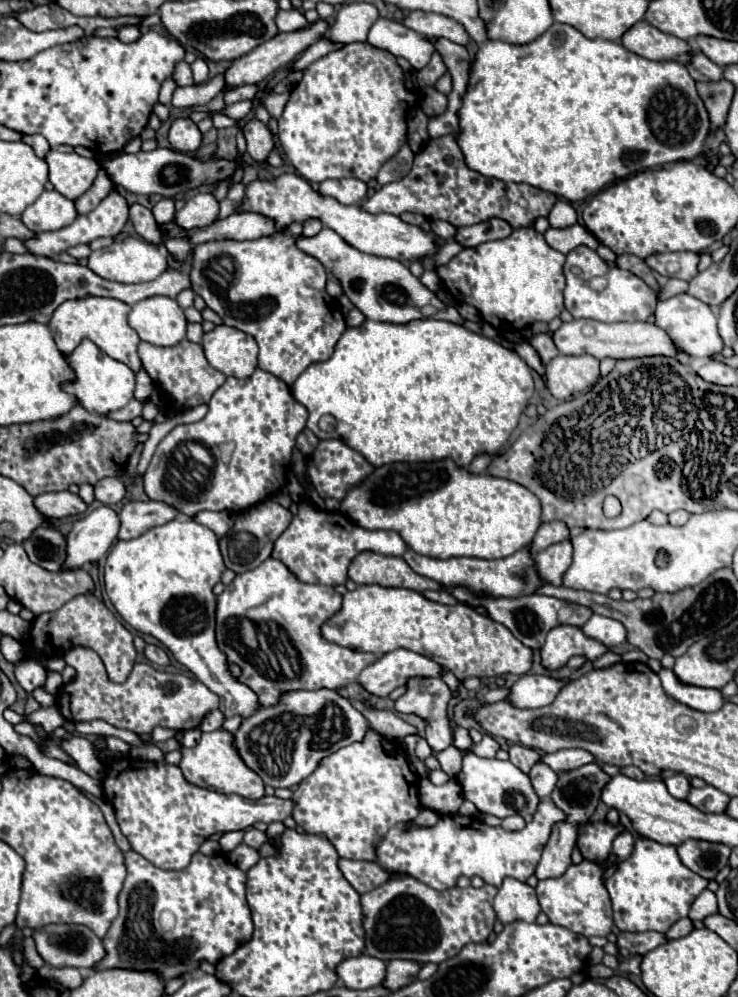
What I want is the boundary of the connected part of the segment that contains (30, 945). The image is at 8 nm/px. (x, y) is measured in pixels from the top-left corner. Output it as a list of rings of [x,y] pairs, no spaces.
[[[24,938],[24,956],[26,956],[26,962],[30,964],[30,966],[36,966],[36,968],[42,968],[46,962],[40,958],[40,954],[38,954],[38,950],[36,950],[36,944],[34,944],[34,940],[32,938]]]

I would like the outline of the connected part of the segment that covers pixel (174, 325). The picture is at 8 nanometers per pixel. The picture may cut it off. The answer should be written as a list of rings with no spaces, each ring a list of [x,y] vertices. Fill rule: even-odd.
[[[152,296],[136,302],[128,314],[128,324],[138,332],[140,340],[156,346],[174,346],[186,338],[186,318],[174,298]]]

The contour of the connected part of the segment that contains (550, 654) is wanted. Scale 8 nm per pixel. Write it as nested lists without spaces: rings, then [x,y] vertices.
[[[556,626],[548,632],[546,644],[540,650],[542,666],[552,672],[566,666],[568,658],[580,654],[588,660],[600,658],[608,648],[592,638],[586,638],[576,626]]]

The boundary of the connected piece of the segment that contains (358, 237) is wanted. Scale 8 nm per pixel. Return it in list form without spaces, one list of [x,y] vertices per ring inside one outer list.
[[[282,174],[272,180],[256,178],[246,186],[244,198],[236,212],[256,212],[264,214],[266,218],[272,218],[276,222],[276,230],[286,230],[292,222],[304,224],[310,218],[320,218],[320,222],[334,230],[338,236],[342,236],[344,242],[354,246],[356,250],[372,256],[384,256],[394,258],[402,264],[410,264],[414,260],[430,258],[436,252],[434,236],[426,234],[420,226],[410,226],[402,222],[394,214],[368,214],[366,210],[360,210],[360,204],[344,206],[336,198],[324,196],[318,190],[314,190],[302,176],[298,174]]]

